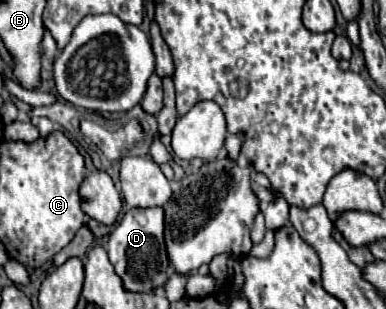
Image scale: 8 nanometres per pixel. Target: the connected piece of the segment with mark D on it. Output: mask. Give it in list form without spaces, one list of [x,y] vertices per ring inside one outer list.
[[[152,206],[146,210],[126,210],[122,220],[110,234],[108,256],[116,274],[122,278],[124,288],[132,292],[152,292],[154,288],[164,286],[168,278],[168,256],[164,248],[164,210]]]

